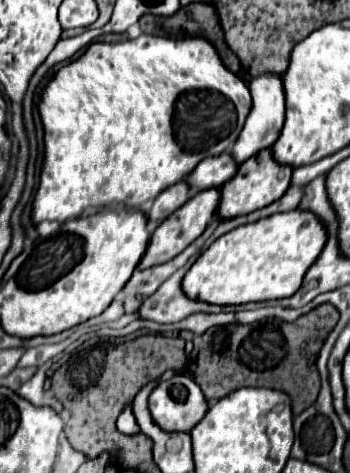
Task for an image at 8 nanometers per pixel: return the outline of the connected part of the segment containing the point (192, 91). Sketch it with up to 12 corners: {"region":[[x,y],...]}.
{"region":[[204,39],[92,43],[42,89],[32,223],[142,207],[238,139]]}

